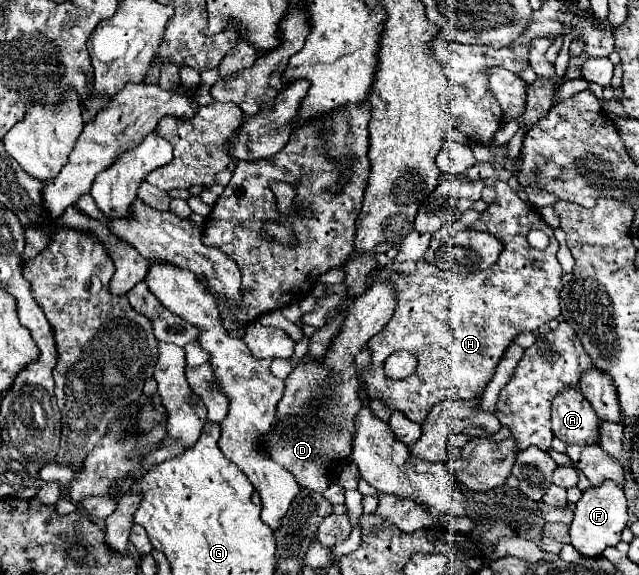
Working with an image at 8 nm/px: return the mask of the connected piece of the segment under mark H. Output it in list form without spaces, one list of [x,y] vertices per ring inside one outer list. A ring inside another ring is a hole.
[[[498,180],[494,190],[498,194],[496,202],[472,226],[472,230],[484,230],[502,238],[504,250],[494,266],[470,274],[442,272],[422,258],[416,262],[414,272],[390,276],[398,294],[398,306],[388,324],[370,338],[372,364],[362,370],[360,378],[370,400],[382,400],[390,410],[406,414],[416,424],[422,424],[432,406],[446,398],[468,400],[480,390],[484,392],[512,340],[520,332],[538,330],[560,314],[564,270],[556,260],[558,242],[552,228],[506,182]],[[534,228],[548,234],[550,244],[546,250],[536,250],[528,244],[526,236]],[[536,260],[540,260],[540,268],[534,266]],[[396,350],[406,350],[418,360],[414,374],[404,380],[392,380],[384,374],[384,362]]]

